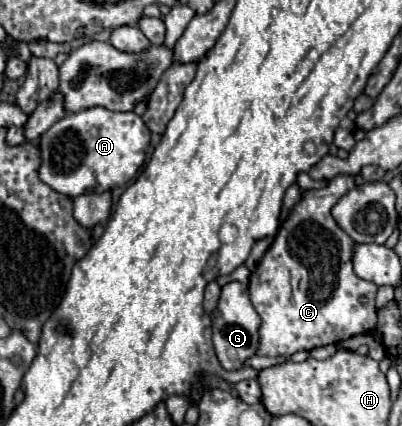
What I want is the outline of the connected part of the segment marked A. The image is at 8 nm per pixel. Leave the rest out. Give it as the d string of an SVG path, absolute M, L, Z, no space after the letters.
M88 108L64 114L38 140L42 164L38 176L52 190L76 198L86 192L106 192L128 184L146 160L150 130L134 112L112 112L106 108Z

